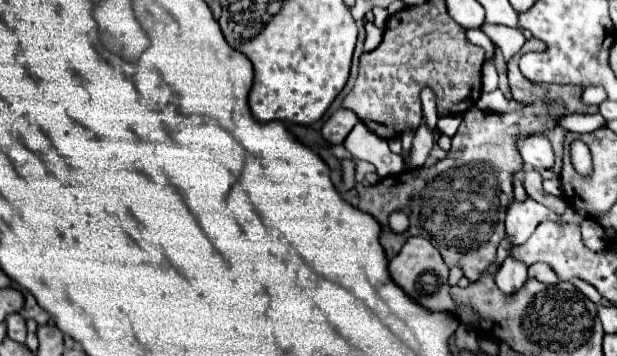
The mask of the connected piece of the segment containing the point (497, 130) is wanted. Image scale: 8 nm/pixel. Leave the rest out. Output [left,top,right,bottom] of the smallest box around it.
[356,39,598,281]

